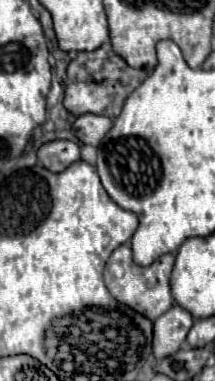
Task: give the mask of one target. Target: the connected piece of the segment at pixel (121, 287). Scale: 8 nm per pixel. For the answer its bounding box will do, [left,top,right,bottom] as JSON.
[105,244,175,320]

